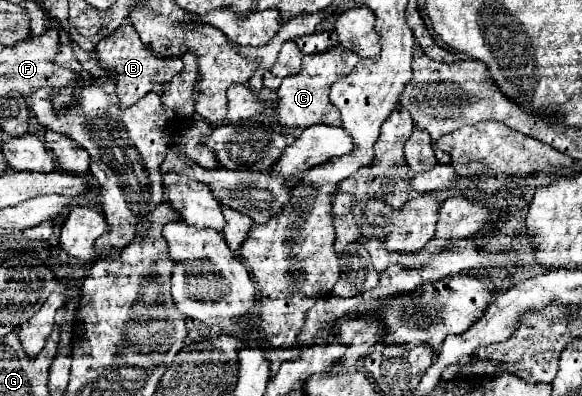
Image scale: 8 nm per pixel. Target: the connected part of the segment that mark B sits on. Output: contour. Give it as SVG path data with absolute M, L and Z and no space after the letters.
M128 25L118 27L116 33L112 33L108 39L102 39L96 45L96 53L98 53L100 67L108 71L112 81L116 81L116 95L120 99L118 103L120 109L134 105L140 97L154 91L156 85L170 83L172 77L182 71L182 59L160 59L152 55L144 45L140 45L140 37Z

